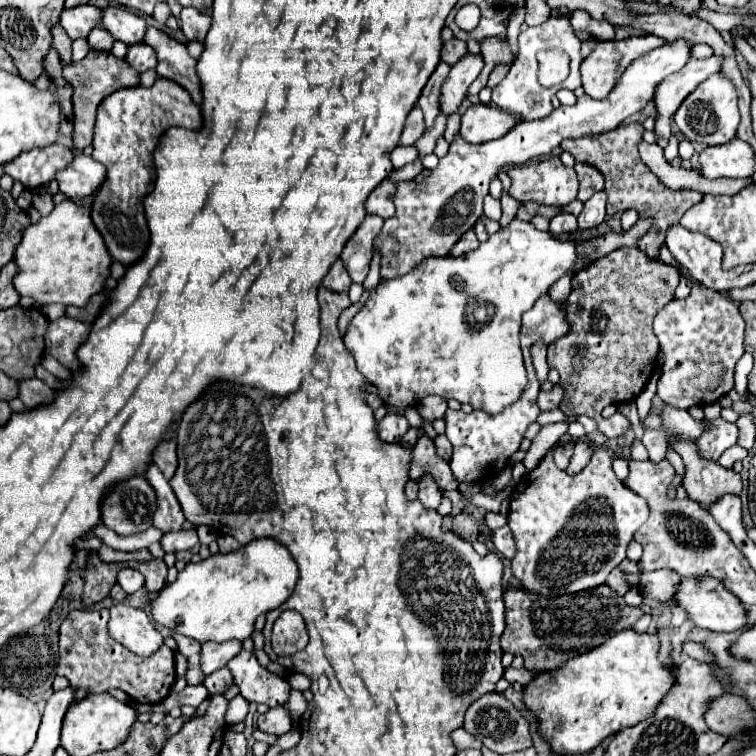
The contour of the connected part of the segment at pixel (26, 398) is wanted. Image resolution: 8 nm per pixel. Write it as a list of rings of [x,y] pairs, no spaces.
[[[37,377],[33,379],[19,379],[19,399],[25,407],[37,407],[37,403],[49,403],[53,399],[53,389],[47,387]]]

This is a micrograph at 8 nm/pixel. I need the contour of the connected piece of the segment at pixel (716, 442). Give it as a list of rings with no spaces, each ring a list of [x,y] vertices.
[[[721,417],[707,421],[707,423],[709,423],[709,429],[697,439],[697,445],[703,457],[717,461],[725,449],[737,443],[739,429],[735,423],[727,423]]]

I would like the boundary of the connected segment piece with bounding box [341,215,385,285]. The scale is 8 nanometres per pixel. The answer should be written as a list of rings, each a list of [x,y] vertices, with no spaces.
[[[367,215],[341,253],[341,261],[349,271],[353,283],[357,285],[363,285],[365,275],[369,273],[369,263],[373,257],[373,239],[379,235],[383,223],[385,221],[379,215]]]

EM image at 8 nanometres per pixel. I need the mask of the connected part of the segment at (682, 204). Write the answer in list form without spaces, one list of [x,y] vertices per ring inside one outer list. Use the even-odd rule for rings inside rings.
[[[627,123],[621,125],[605,135],[593,135],[587,137],[591,139],[591,143],[583,141],[579,143],[579,139],[565,139],[565,143],[561,143],[563,151],[569,151],[573,155],[575,161],[579,163],[589,163],[593,167],[597,167],[597,171],[601,171],[601,175],[605,177],[605,193],[607,193],[606,211],[608,216],[614,216],[622,210],[635,209],[641,217],[653,217],[655,223],[653,227],[641,237],[641,245],[639,249],[643,253],[647,253],[651,259],[657,259],[659,255],[659,245],[665,241],[665,231],[669,225],[679,223],[679,219],[683,217],[683,213],[693,207],[695,203],[699,203],[703,199],[701,193],[697,191],[673,191],[669,187],[665,187],[655,175],[653,171],[649,171],[645,167],[645,163],[641,163],[637,145],[643,139],[643,125],[641,123]]]

